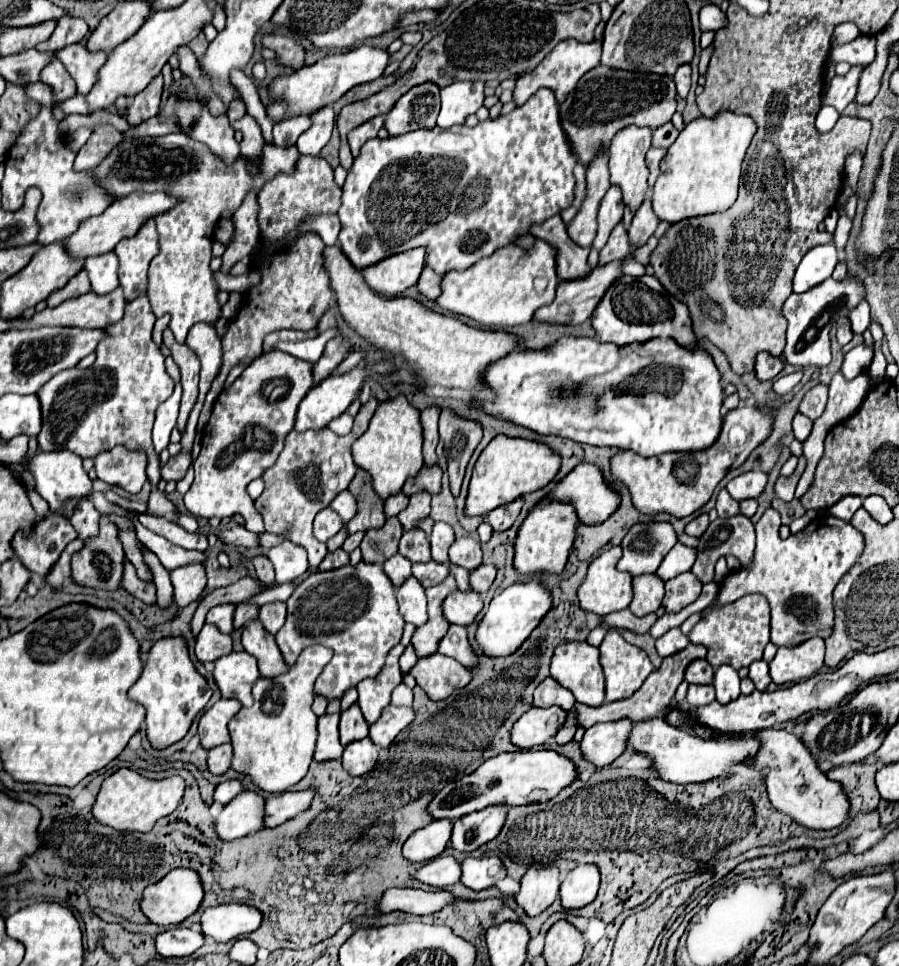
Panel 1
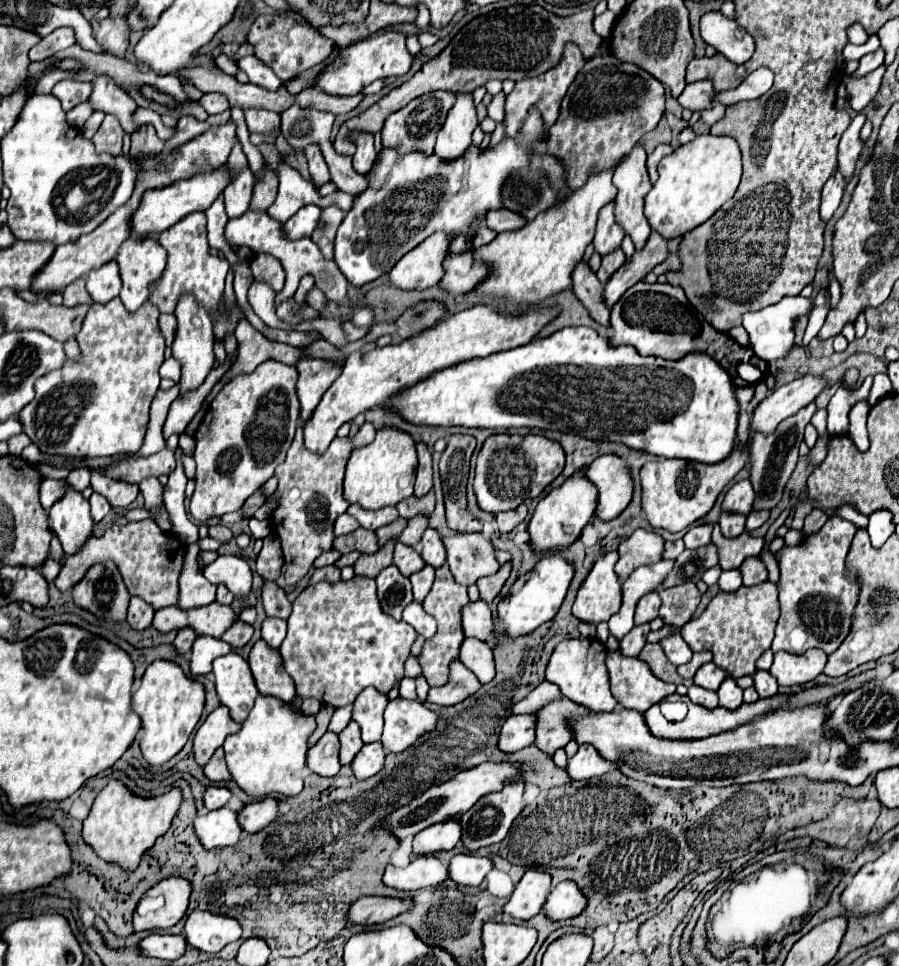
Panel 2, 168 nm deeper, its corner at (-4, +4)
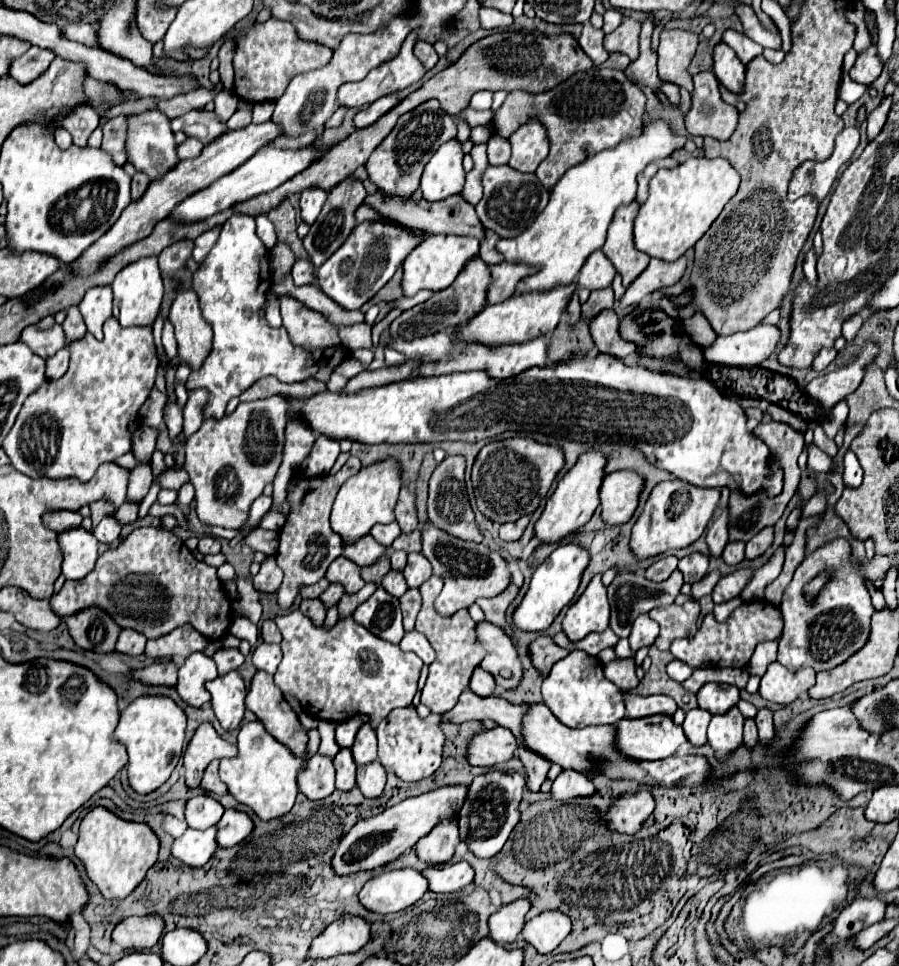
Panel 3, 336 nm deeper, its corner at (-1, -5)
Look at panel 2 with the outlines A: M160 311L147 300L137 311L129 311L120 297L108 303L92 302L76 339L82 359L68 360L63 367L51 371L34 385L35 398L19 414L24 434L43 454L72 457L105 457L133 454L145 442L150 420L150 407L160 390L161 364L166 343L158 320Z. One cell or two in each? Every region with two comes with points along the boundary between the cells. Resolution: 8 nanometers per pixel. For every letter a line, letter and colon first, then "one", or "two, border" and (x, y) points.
A: one

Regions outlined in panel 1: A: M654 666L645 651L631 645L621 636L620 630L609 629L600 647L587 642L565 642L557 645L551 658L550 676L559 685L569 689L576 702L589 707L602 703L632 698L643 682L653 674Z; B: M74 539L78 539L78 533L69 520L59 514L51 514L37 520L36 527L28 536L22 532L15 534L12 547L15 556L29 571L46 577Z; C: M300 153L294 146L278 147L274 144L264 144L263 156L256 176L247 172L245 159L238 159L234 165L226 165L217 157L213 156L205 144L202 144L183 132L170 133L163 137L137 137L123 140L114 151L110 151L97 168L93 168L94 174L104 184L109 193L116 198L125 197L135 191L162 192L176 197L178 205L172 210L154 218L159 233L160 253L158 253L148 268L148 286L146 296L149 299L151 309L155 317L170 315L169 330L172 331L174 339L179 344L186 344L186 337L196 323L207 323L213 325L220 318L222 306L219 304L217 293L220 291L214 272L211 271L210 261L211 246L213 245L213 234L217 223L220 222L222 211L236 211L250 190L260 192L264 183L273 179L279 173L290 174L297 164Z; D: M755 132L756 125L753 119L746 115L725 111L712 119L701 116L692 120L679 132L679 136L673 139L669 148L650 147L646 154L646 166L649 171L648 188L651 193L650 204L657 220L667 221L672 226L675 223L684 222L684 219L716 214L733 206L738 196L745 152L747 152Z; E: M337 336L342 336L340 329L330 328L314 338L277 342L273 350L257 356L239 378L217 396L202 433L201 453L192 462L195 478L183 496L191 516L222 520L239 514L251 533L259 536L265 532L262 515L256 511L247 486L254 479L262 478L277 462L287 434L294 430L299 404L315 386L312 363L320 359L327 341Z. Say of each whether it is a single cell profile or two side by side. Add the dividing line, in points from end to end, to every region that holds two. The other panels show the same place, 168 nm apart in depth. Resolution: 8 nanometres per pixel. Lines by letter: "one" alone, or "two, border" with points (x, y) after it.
A: two, border (598, 647), (598, 660), (604, 677), (606, 701)
B: one
C: one
D: two, border (666, 148), (658, 164), (659, 174), (650, 190)
E: two, border (273, 349), (287, 352), (307, 360), (311, 364)

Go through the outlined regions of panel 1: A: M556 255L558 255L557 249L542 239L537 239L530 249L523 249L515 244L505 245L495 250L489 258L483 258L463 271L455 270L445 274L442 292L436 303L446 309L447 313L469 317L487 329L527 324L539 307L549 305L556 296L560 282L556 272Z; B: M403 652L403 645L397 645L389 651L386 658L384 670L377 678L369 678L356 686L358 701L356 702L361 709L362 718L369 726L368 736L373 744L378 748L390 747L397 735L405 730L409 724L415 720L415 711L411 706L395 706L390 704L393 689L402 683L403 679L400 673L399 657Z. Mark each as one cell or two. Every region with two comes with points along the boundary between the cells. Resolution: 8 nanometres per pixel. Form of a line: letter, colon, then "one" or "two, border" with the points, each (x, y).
A: one
B: two, border (389, 703), (381, 711), (380, 716), (372, 726)

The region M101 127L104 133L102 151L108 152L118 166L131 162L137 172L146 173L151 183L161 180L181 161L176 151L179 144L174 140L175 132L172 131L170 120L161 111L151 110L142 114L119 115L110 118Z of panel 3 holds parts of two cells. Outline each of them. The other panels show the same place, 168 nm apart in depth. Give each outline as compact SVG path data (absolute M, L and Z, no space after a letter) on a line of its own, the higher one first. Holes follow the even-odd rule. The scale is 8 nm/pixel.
M151 110L142 114L129 115L125 143L127 157L137 172L146 173L151 183L161 180L171 168L181 161L176 151L179 144L176 144L176 140L174 140L174 133L170 120L161 111Z
M119 115L110 118L105 124L101 125L104 133L101 149L108 152L118 166L124 166L126 162L129 162L125 147L128 124L129 116Z

